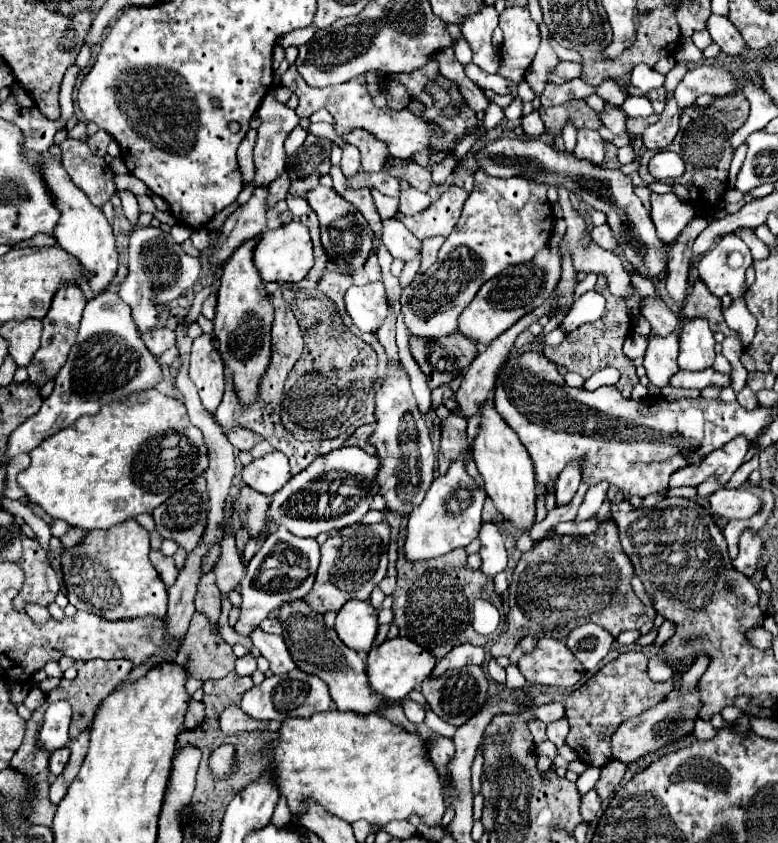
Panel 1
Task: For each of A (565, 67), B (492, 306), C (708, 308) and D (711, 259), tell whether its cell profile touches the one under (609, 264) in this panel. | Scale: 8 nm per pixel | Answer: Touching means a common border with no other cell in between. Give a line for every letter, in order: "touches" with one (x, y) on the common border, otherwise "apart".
A: apart
B: touches (561, 237)
C: apart
D: apart

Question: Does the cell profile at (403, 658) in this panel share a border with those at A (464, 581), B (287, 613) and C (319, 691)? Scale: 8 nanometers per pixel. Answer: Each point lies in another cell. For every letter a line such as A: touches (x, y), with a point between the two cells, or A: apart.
A: touches (419, 646)
B: touches (369, 685)
C: apart

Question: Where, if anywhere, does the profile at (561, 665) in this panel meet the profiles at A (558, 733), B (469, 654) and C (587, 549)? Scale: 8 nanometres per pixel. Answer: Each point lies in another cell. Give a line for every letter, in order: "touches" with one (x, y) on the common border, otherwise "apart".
A: apart
B: apart
C: touches (551, 636)

